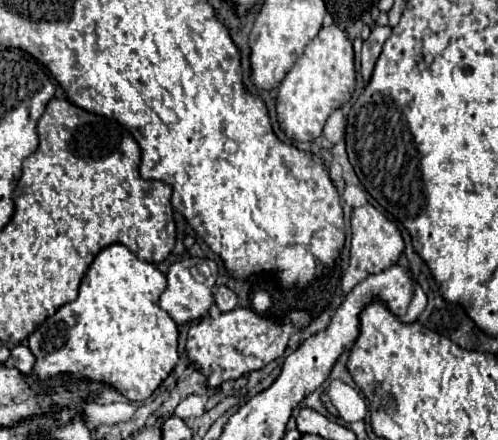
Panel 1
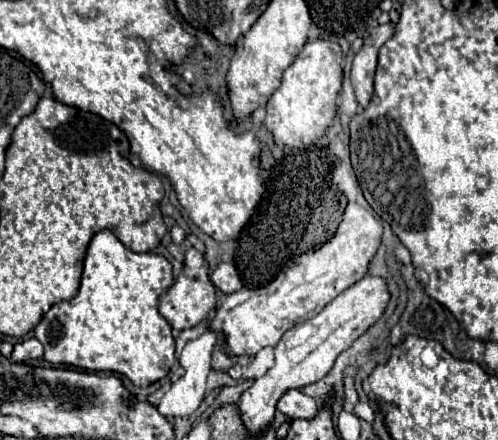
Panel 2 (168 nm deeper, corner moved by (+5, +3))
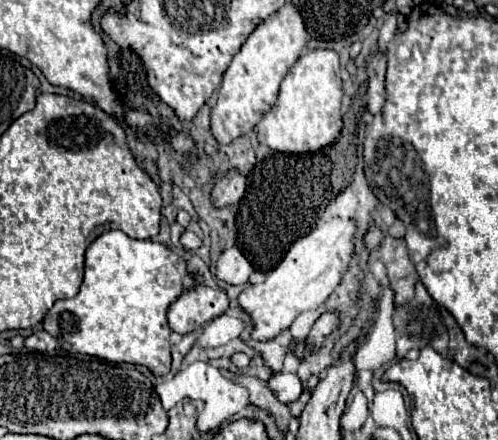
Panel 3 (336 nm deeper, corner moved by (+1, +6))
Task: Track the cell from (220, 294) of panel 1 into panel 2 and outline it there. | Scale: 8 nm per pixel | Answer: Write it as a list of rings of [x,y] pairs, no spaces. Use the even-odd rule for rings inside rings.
[[[219,264],[213,272],[211,272],[211,282],[215,284],[215,288],[219,288],[223,294],[233,294],[237,290],[243,288],[239,274],[235,270],[233,264]]]

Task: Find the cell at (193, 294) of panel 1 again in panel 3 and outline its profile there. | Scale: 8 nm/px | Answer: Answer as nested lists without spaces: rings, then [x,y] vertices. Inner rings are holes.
[[[197,285],[191,291],[183,291],[183,295],[169,307],[167,319],[171,331],[187,335],[199,329],[203,323],[223,315],[227,309],[229,299],[225,291],[211,289],[207,285]]]

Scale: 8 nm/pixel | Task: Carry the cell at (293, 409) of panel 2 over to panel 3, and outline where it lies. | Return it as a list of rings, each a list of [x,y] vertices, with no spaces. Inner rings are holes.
[[[273,373],[273,375],[267,379],[267,385],[269,385],[269,389],[277,395],[277,399],[279,399],[281,403],[297,401],[299,395],[303,393],[303,385],[301,385],[299,377],[293,375],[293,373]]]

